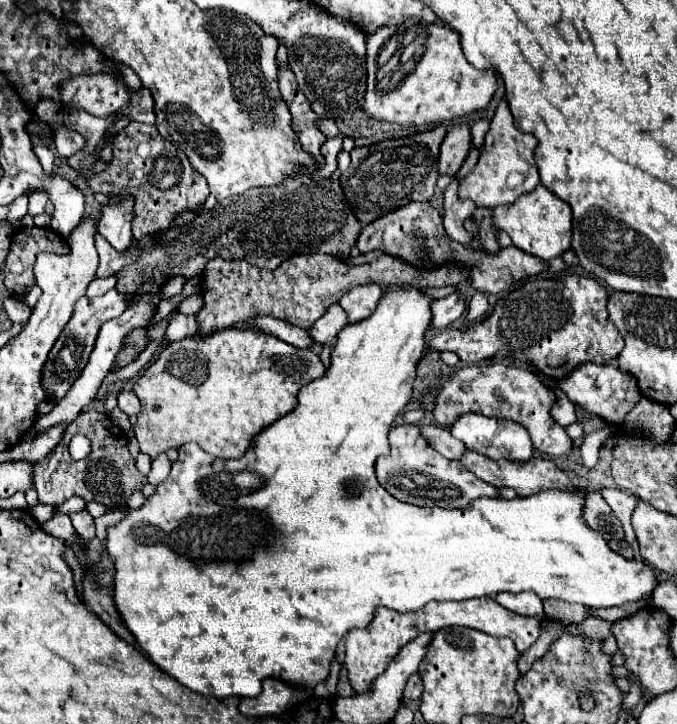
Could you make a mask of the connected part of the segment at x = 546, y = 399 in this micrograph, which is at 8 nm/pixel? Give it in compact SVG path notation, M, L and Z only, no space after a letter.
M501 363L493 365L473 365L457 371L445 385L441 395L437 395L437 407L433 411L435 419L443 427L451 427L463 413L483 413L487 417L509 419L523 425L533 441L537 453L549 457L563 457L573 453L573 441L565 429L551 417L551 409L557 403L555 391L541 383L541 379L525 367L507 367Z

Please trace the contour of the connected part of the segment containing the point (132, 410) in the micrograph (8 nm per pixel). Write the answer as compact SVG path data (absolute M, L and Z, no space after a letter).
M127 389L119 391L117 401L119 401L119 409L121 409L125 415L135 417L135 415L139 413L139 399L135 397L135 393L133 393L133 391L127 391Z

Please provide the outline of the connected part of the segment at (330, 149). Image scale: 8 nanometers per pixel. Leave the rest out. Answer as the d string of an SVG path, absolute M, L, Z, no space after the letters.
M337 135L337 137L329 137L325 143L323 143L323 153L325 153L325 167L323 169L319 169L317 173L313 173L313 177L319 177L319 179L323 179L323 177L327 177L327 175L331 175L335 169L337 169L337 153L341 151L341 147L343 147L343 139Z

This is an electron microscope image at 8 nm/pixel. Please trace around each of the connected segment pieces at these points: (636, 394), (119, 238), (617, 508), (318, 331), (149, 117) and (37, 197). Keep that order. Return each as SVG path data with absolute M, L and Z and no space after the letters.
M583 363L579 367L575 367L569 377L565 379L555 379L555 387L561 389L569 401L573 401L575 405L579 405L581 409L585 409L587 413L599 415L601 419L605 419L609 425L623 425L627 413L633 409L633 405L641 399L641 391L637 387L637 381L627 375L621 373L617 367L613 365L597 365L597 363Z
M129 195L121 197L121 203L109 197L109 205L103 209L101 219L97 221L97 231L111 243L117 251L127 251L133 243L131 233L131 219L133 219L133 199Z
M603 489L601 495L609 503L613 513L617 515L617 519L623 523L625 539L629 543L633 543L635 541L635 533L633 533L633 527L631 527L631 513L637 507L637 497L631 495L631 493L625 493L621 489Z
M331 305L325 311L325 315L315 321L315 325L313 325L313 329L309 333L319 343L333 343L335 335L339 333L339 329L345 323L347 323L347 317L345 317L345 311L341 309L341 305Z
M141 89L141 93L133 93L131 103L119 111L121 115L129 115L131 119L137 119L141 123L154 125L155 113L153 113L153 97L147 89Z
M41 191L31 193L31 195L29 195L29 215L39 215L39 213L43 213L47 201L49 201L49 199L45 197L45 193L41 193Z

